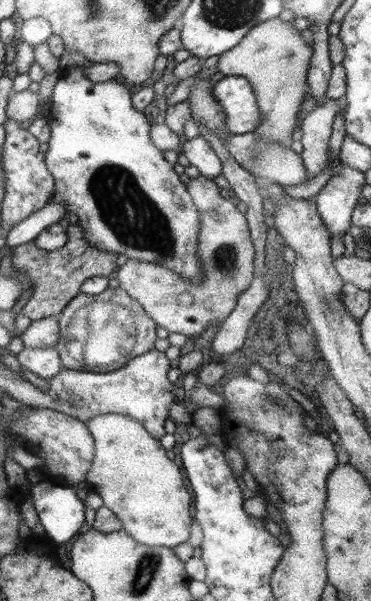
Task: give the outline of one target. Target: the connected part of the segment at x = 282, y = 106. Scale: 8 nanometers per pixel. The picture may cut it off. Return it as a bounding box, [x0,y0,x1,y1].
[215,17,312,146]

